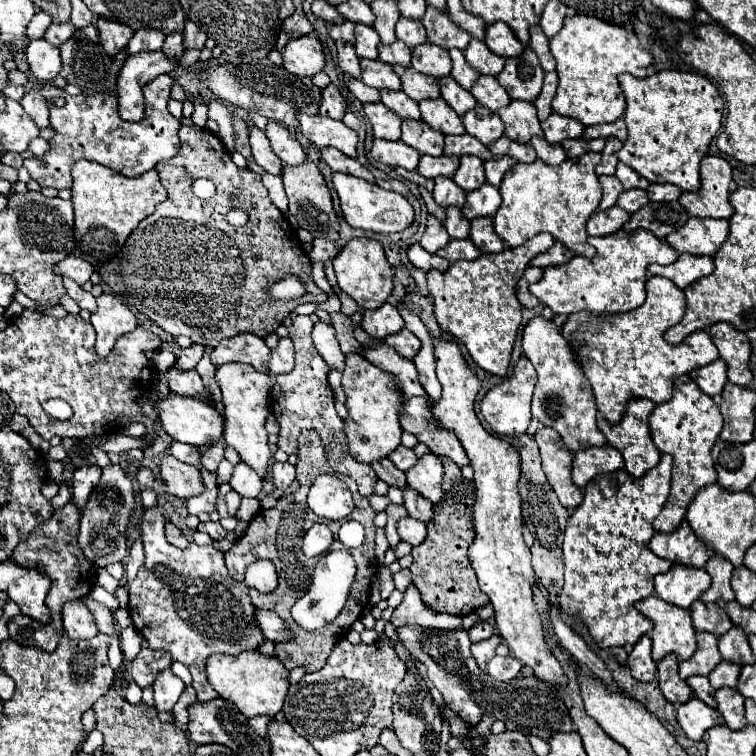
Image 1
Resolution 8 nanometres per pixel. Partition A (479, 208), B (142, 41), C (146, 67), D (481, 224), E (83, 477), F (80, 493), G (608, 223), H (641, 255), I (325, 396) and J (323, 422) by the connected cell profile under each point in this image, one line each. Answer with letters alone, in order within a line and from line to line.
A
B
C
D
E F
G
H
I J

